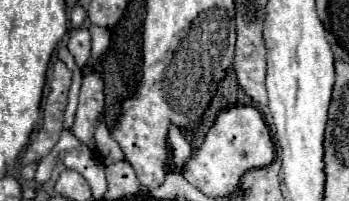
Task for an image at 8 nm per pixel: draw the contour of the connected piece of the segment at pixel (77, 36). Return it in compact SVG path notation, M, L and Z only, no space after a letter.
M80 27L70 35L68 51L74 55L78 67L86 65L86 61L90 59L90 31L86 27Z

